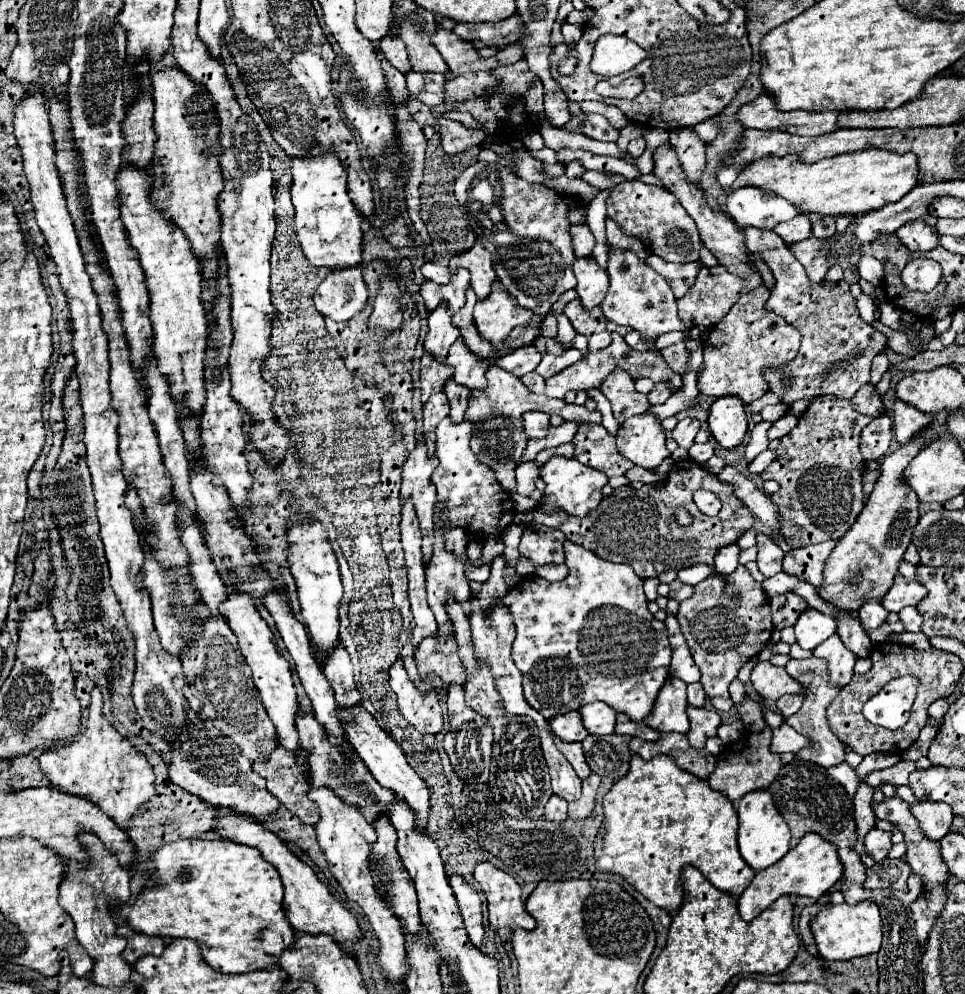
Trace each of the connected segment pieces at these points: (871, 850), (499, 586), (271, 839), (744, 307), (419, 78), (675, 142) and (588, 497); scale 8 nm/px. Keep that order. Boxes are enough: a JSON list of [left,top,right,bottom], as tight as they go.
[[865,827,891,861],[475,555,509,599],[215,807,361,955],[697,287,799,403],[406,69,424,95],[669,129,707,189],[539,455,607,517]]

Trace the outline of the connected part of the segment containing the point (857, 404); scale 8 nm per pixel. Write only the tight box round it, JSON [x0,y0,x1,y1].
[851,385,885,417]

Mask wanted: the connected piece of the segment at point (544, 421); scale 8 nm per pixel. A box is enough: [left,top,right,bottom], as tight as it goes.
[521,411,549,439]

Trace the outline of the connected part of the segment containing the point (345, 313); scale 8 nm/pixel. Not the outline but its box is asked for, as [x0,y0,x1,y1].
[315,265,367,321]

